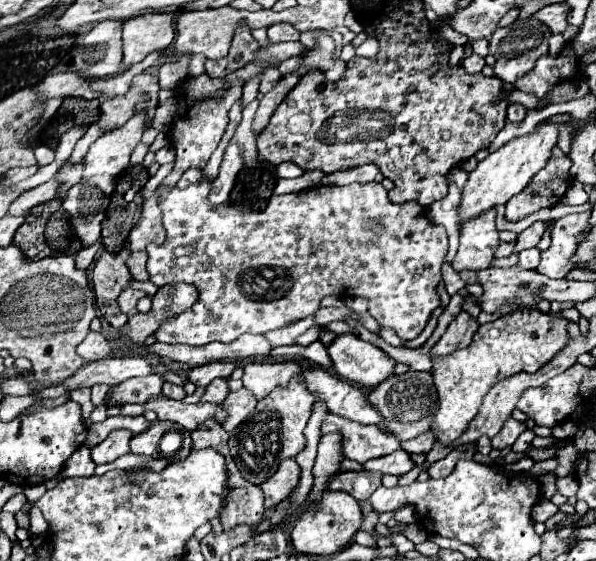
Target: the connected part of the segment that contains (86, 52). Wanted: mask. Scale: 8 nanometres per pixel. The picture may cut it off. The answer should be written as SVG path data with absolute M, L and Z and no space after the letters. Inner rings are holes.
M103 20L91 32L83 34L73 52L75 72L89 80L115 76L123 60L121 26L119 20Z

